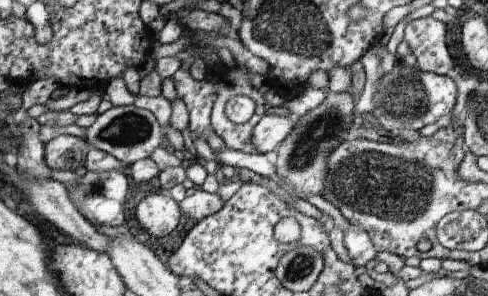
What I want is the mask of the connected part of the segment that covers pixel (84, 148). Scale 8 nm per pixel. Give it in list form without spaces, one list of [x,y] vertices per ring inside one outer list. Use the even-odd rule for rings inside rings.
[[[61,135],[45,146],[44,161],[54,171],[76,171],[86,167],[89,143],[84,138]]]

